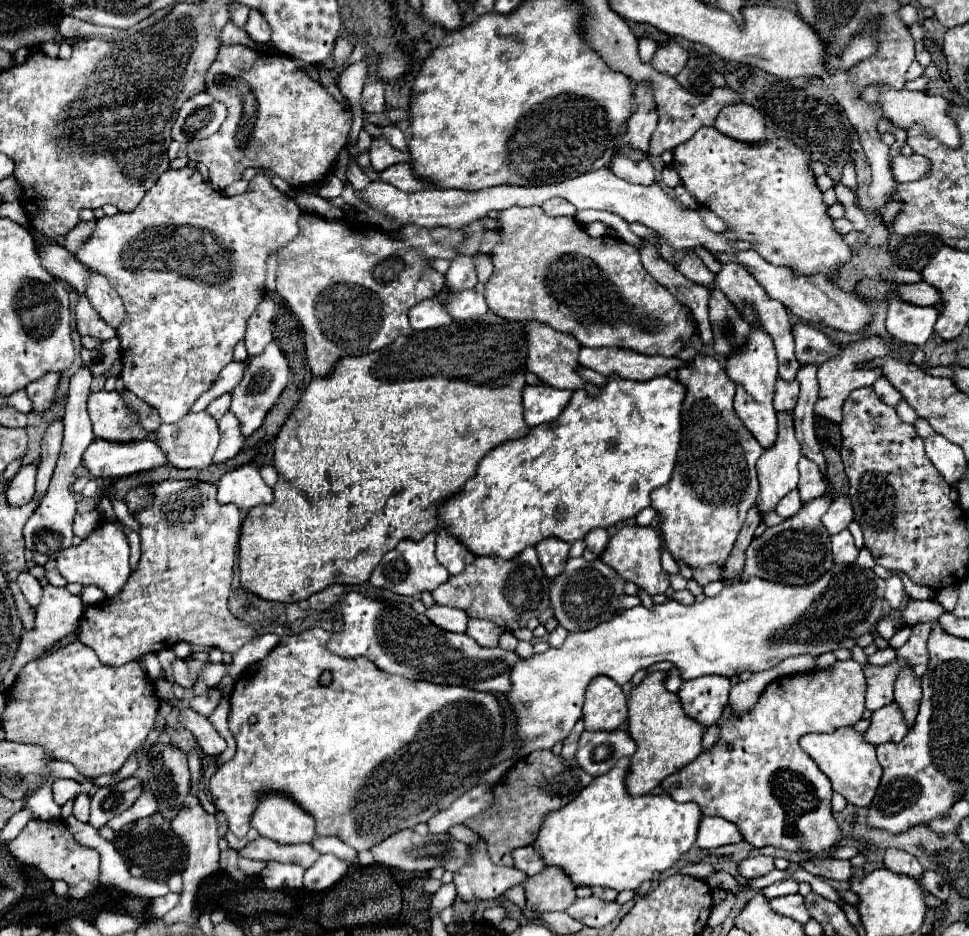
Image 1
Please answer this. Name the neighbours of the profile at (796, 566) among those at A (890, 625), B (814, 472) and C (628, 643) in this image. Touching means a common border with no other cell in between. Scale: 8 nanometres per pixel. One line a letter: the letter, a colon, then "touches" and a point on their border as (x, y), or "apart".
A: apart
B: touches (821, 496)
C: touches (786, 584)

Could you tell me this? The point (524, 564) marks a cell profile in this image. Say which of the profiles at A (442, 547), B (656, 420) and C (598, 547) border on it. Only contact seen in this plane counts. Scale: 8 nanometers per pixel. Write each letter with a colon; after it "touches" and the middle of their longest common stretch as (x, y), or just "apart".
A: touches (464, 568)
B: touches (504, 559)
C: apart

